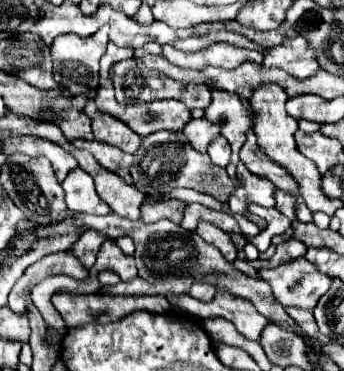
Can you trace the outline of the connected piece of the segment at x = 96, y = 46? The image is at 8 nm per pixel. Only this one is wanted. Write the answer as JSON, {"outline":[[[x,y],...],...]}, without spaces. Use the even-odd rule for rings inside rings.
{"outline":[[[103,26],[89,38],[81,38],[81,36],[73,36],[73,34],[59,38],[51,48],[53,76],[55,76],[57,84],[61,84],[63,88],[69,88],[69,92],[73,96],[95,90],[99,84],[99,60],[105,54],[107,42],[109,42],[107,34],[109,34],[109,26]]]}

